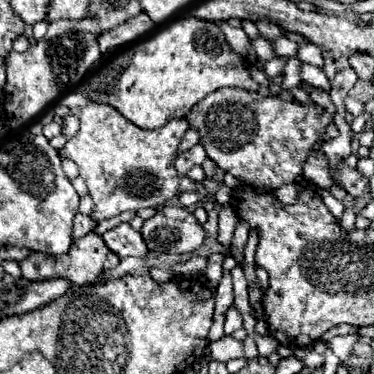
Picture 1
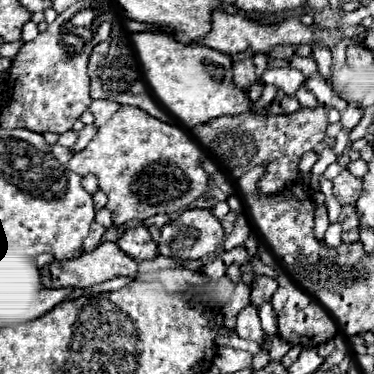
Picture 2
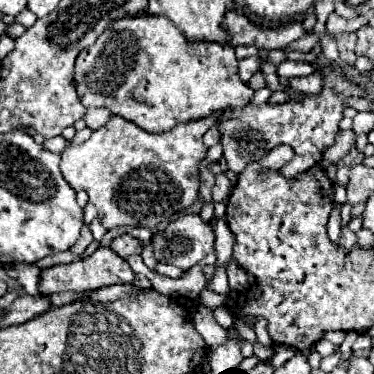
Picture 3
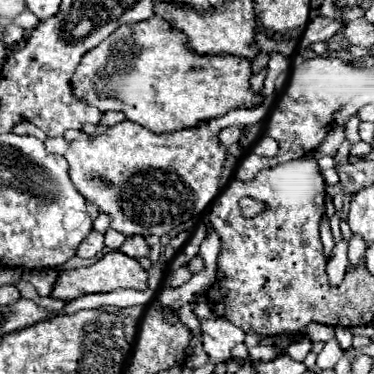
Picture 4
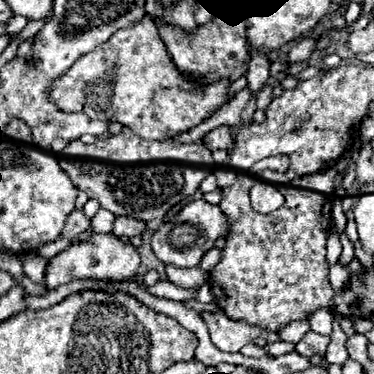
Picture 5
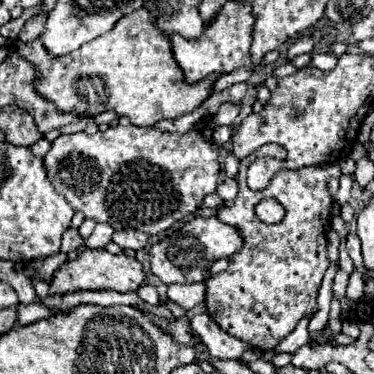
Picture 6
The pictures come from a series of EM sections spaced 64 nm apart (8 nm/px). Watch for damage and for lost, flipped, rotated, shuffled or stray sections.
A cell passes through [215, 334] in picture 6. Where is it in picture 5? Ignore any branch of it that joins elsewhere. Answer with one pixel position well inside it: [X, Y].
[229, 336]

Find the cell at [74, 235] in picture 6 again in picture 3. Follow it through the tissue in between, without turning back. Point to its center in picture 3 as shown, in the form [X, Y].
[87, 239]

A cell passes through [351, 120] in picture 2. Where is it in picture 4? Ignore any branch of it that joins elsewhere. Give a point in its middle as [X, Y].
[352, 126]

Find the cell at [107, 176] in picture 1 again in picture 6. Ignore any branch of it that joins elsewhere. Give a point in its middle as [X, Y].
[129, 177]

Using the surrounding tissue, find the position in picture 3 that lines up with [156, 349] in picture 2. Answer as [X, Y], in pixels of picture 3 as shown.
[151, 351]

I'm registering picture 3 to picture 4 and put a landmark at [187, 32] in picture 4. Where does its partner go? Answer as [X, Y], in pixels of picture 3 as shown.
[177, 28]

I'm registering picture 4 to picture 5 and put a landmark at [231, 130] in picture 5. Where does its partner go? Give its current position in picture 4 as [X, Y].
[247, 120]

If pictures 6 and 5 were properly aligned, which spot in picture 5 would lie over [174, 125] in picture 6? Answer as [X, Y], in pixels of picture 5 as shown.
[176, 140]

